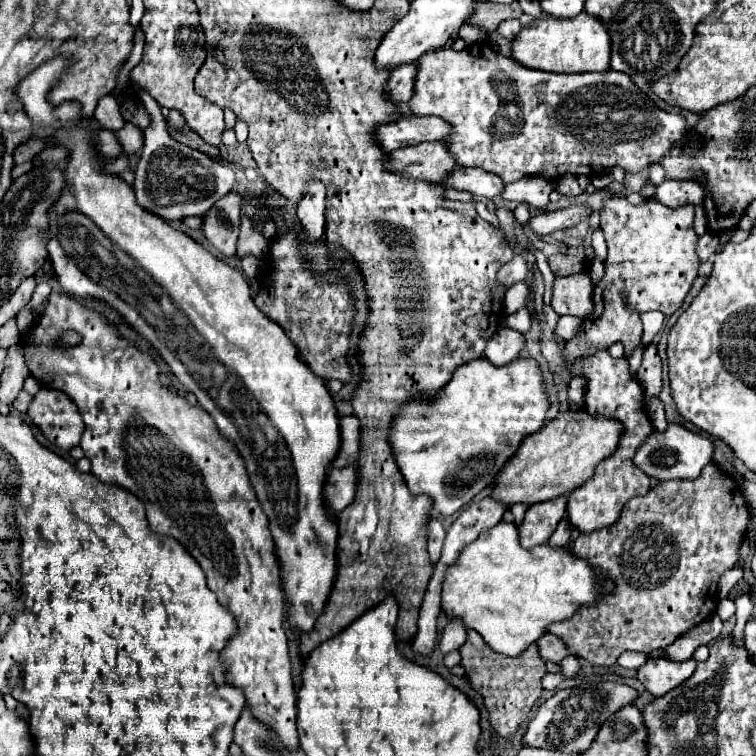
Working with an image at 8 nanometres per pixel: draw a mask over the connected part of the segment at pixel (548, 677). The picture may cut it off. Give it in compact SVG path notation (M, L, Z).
M558 670L558 672L548 672L548 674L544 674L544 678L542 678L542 686L544 686L546 690L556 690L562 680L564 680L564 674L562 674L560 670Z

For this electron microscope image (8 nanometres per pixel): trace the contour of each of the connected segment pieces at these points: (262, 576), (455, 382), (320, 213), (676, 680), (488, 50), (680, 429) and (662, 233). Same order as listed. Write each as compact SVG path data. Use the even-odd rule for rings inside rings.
M52 292L48 308L44 308L38 324L34 324L24 336L24 342L32 344L28 346L28 366L32 376L50 388L66 392L76 402L86 424L80 446L92 464L90 472L100 482L118 484L136 494L146 504L152 530L176 538L202 566L208 588L216 592L220 604L228 608L238 624L238 632L220 652L228 686L242 690L246 696L246 708L262 726L276 732L286 752L296 752L296 748L300 748L296 734L296 690L290 674L288 638L282 627L284 596L280 590L272 538L268 534L268 518L264 518L256 494L252 494L252 486L248 486L244 462L240 462L236 450L216 434L216 424L200 406L190 406L184 398L160 386L158 366L150 354L144 354L134 342L120 338L102 314L80 306L68 294ZM60 330L80 332L82 342L66 352L54 350L54 340Z
M486 358L470 360L454 370L450 382L436 400L410 402L404 410L400 410L400 414L396 414L396 426L392 426L392 450L396 454L396 464L400 466L410 492L432 496L434 510L442 516L452 516L494 482L500 466L504 466L504 462L516 452L524 436L546 424L548 410L550 402L546 382L536 360L518 358L516 362L504 366L494 366Z
M314 174L306 180L306 192L298 200L296 214L306 228L306 240L314 242L324 236L324 200L326 186Z
M658 656L658 658L650 658L638 670L638 678L654 696L664 696L672 688L688 680L694 670L696 670L696 660L692 658L684 662L672 662L666 656Z
M488 42L466 46L462 52L452 48L426 52L420 58L416 90L408 104L418 116L432 114L452 122L456 130L452 138L444 142L456 154L456 160L464 166L478 166L482 170L494 172L504 178L504 182L516 182L526 174L544 174L548 180L556 180L562 174L590 176L592 172L614 166L636 174L646 166L660 162L674 148L688 150L690 154L698 154L704 148L702 136L692 134L692 130L686 126L686 118L680 112L666 112L656 108L624 72L606 70L558 74L532 70L514 58L496 54Z
M670 424L664 434L654 432L654 436L638 450L636 462L648 476L660 480L696 480L702 468L714 460L714 448L716 446L710 438L690 432L684 426Z
M610 198L602 204L600 208L600 230L604 232L606 244L608 244L608 258L604 262L606 272L604 278L594 286L594 310L592 314L586 318L584 322L584 330L580 330L580 334L574 340L566 342L566 350L564 350L564 358L566 358L566 366L570 368L572 358L576 358L576 354L584 354L584 344L590 346L612 346L614 342L622 342L626 348L626 358L630 356L630 352L638 346L640 338L642 338L642 314L650 312L650 310L660 310L666 316L674 314L696 274L698 274L698 254L696 254L696 242L698 236L692 228L694 224L694 204L684 204L678 208L668 208L666 204L662 204L660 200L646 198L642 204L632 206L628 204L624 198Z

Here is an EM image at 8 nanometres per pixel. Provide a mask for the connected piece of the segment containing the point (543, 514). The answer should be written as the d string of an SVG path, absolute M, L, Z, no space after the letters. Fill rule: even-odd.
M560 496L548 502L538 502L536 506L530 506L526 510L524 522L520 528L520 542L526 548L534 548L538 544L546 544L552 536L552 530L556 530L560 518L566 514L568 498Z

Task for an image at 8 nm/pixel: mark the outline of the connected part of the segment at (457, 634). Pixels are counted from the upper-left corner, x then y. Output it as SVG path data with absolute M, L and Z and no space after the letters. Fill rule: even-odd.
M448 618L446 626L440 630L440 650L442 654L448 654L452 650L460 650L460 646L466 642L464 624L458 618Z

